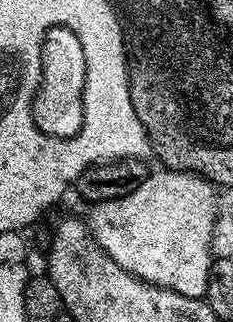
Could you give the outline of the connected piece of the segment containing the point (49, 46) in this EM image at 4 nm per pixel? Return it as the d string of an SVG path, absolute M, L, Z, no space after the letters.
M57 25L55 31L51 31L49 35L43 35L43 39L38 42L37 61L35 67L38 70L38 75L41 77L41 97L32 97L29 101L29 113L33 113L33 125L37 127L40 135L43 135L45 140L48 140L47 145L51 145L50 139L55 137L63 137L67 133L73 133L79 125L79 117L81 117L81 103L79 103L79 91L81 85L87 81L89 71L83 71L83 53L79 47L79 35L75 31L71 31L69 27Z

